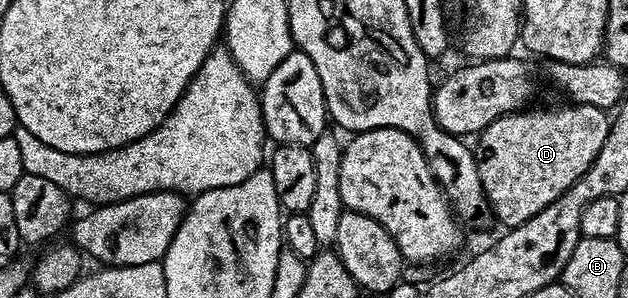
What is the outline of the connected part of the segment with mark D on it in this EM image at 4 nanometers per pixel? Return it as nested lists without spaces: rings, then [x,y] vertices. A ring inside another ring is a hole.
[[[571,102],[565,103],[565,105],[565,108],[536,108],[533,112],[528,112],[529,110],[507,112],[502,118],[490,122],[490,126],[486,126],[483,132],[479,133],[480,148],[475,149],[478,178],[482,182],[482,190],[488,199],[491,215],[496,215],[504,223],[503,227],[505,229],[517,228],[522,222],[534,218],[534,214],[546,210],[546,206],[550,206],[550,202],[554,202],[566,190],[570,190],[570,186],[574,186],[574,182],[578,182],[578,178],[582,178],[582,174],[586,174],[586,170],[594,162],[594,158],[598,158],[598,150],[602,150],[602,142],[606,142],[610,127],[610,116],[605,109],[589,104],[573,104]]]

